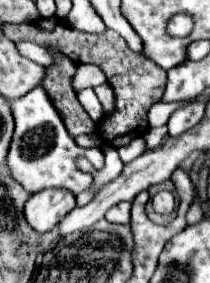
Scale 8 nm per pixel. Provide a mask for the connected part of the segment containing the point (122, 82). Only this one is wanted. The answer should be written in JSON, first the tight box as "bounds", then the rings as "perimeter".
{"bounds":[30,25,166,147],"perimeter":[[[60,25],[44,37],[30,37],[30,41],[36,41],[40,45],[50,45],[50,47],[62,51],[74,63],[94,63],[106,73],[108,83],[114,89],[114,111],[100,119],[98,133],[104,141],[110,141],[112,147],[122,147],[122,145],[128,145],[134,137],[146,133],[146,129],[148,129],[146,113],[148,113],[150,105],[160,101],[164,87],[166,87],[166,71],[162,67],[158,67],[148,57],[134,53],[126,45],[126,41],[110,29],[106,29],[100,35],[94,35],[94,33],[84,33],[84,31],[68,29],[68,27]]]}

